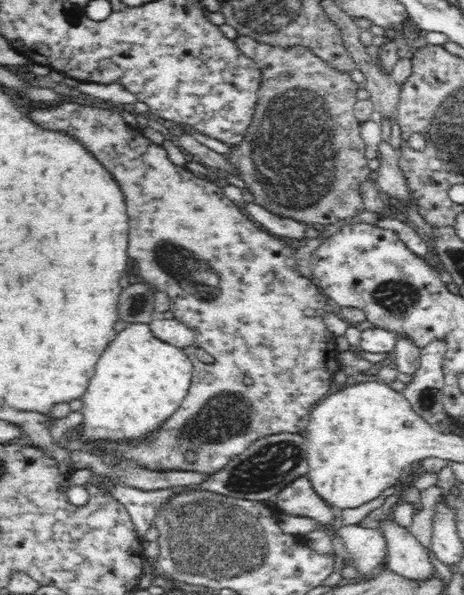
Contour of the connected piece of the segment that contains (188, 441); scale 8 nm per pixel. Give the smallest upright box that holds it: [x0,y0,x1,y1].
[29,102,340,476]

